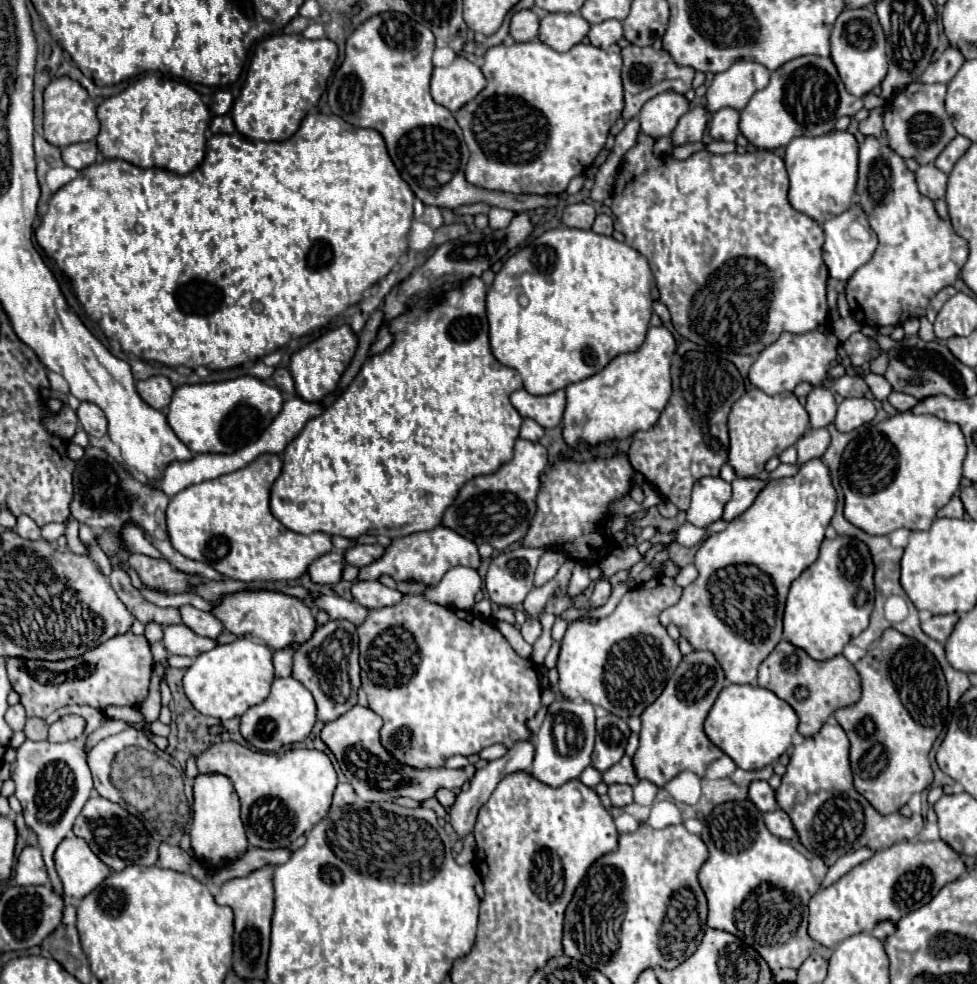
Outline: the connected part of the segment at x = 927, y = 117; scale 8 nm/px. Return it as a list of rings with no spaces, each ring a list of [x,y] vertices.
[[[908,84],[884,110],[884,128],[890,148],[904,160],[914,158],[918,164],[932,164],[946,144],[956,138],[956,128],[944,110],[946,84]]]

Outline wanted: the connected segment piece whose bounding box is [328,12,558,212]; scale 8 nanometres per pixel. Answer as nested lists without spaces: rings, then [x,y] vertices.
[[[382,12],[364,20],[346,40],[346,58],[340,68],[334,72],[334,80],[328,86],[328,106],[332,114],[340,116],[352,126],[378,130],[388,146],[388,154],[400,170],[402,178],[410,184],[412,192],[430,206],[438,208],[458,208],[464,204],[484,202],[488,206],[498,206],[514,212],[532,212],[538,206],[554,208],[558,196],[532,196],[532,194],[508,194],[492,192],[468,184],[464,178],[464,166],[468,162],[468,148],[462,138],[462,130],[454,120],[452,112],[436,104],[430,96],[430,76],[432,76],[432,52],[434,52],[434,34],[420,22],[410,20],[402,12]]]

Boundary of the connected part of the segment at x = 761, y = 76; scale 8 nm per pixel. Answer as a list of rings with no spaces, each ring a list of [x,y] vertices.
[[[752,60],[734,62],[728,70],[716,74],[712,84],[706,90],[706,106],[708,106],[710,114],[714,114],[714,112],[718,112],[720,108],[726,108],[726,106],[742,110],[748,104],[748,100],[752,98],[752,94],[762,90],[768,84],[768,78],[770,78],[770,70],[762,64],[758,64],[758,62],[752,62]]]

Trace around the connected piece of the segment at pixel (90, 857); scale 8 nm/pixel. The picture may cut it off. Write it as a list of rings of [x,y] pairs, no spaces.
[[[66,836],[56,854],[56,872],[70,898],[82,900],[88,896],[112,870],[90,850],[90,846],[76,836]]]

